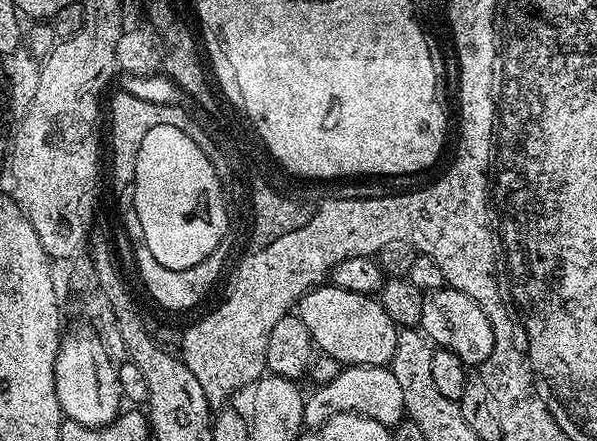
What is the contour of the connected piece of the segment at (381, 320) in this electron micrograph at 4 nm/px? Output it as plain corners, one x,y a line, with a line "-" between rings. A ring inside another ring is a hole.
331,283
316,286
298,302
298,316
310,331
313,346
326,355
334,355
341,366
388,365
394,355
397,325
375,296
342,291

